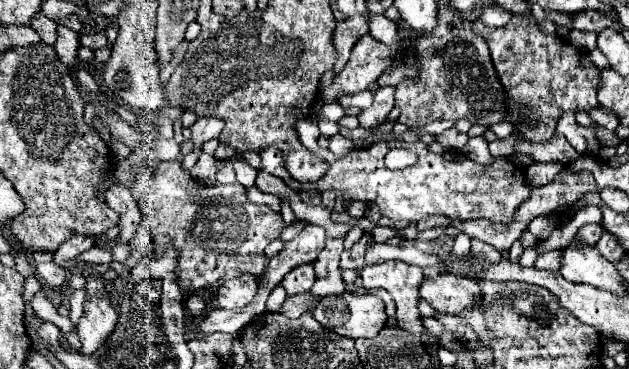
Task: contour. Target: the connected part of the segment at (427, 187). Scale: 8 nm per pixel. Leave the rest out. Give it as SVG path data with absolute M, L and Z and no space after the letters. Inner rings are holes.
M312 114L308 120L300 122L300 142L304 144L306 150L321 157L328 164L328 172L310 184L300 184L296 182L286 166L284 166L284 152L278 148L266 148L262 156L262 170L282 178L286 184L290 184L294 190L328 190L334 188L336 192L344 192L350 200L372 200L378 204L380 214L388 216L392 220L420 220L426 216L448 216L448 218L458 218L462 222L466 220L480 220L486 218L494 224L510 224L514 220L516 210L520 208L522 202L526 202L532 196L532 182L520 170L520 166L512 164L510 158L498 156L494 158L492 164L478 166L472 158L460 152L442 152L434 154L430 148L422 142L374 142L370 148L360 148L352 150L344 158L336 158L330 154L330 150L323 149L316 142L320 131L318 120ZM316 130L316 132L314 132ZM392 146L404 146L410 152L418 156L418 162L410 168L404 170L388 170L384 166L384 156L388 148ZM480 170L480 172L478 172Z

